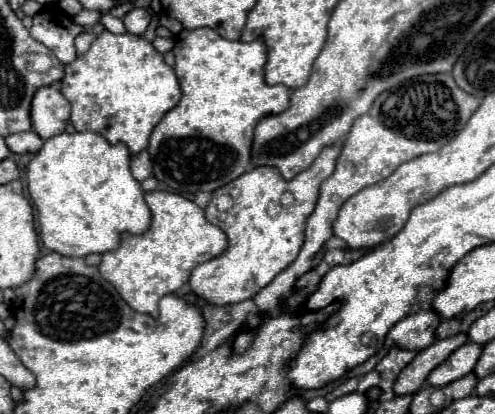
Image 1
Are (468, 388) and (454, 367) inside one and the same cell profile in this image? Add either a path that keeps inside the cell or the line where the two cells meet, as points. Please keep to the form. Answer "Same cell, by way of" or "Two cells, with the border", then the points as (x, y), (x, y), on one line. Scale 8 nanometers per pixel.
Two cells, with the border (442, 389), (449, 383), (455, 382), (457, 379), (463, 378), (466, 374), (473, 373)

